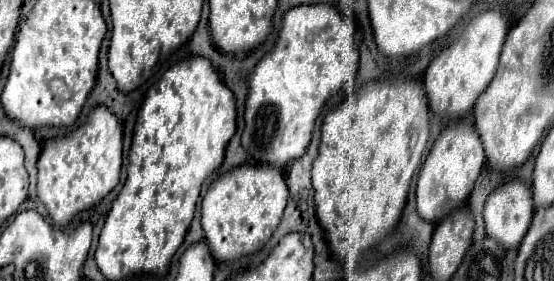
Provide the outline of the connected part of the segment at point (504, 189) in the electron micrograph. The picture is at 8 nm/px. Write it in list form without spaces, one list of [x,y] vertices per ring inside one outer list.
[[[510,180],[498,186],[484,204],[484,222],[486,222],[486,236],[498,240],[500,246],[518,248],[534,214],[534,202],[532,202],[532,188],[524,180]]]

